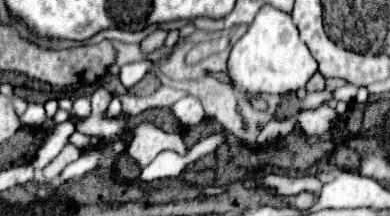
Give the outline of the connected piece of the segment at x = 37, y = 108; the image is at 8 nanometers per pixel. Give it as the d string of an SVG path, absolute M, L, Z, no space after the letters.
M30 103L28 109L26 109L26 113L20 117L22 125L40 125L44 121L46 121L44 109L42 109L42 105L36 105L36 103Z

